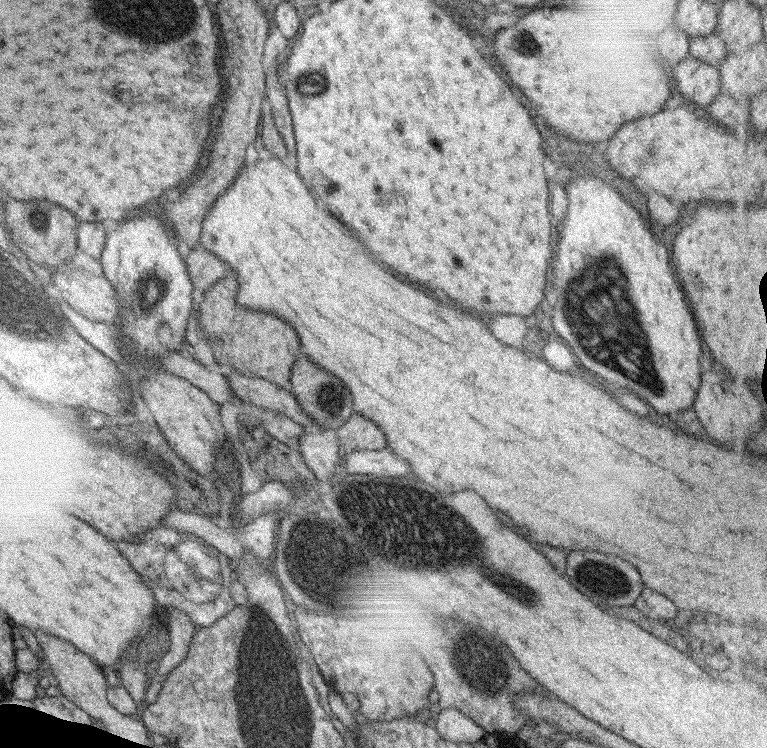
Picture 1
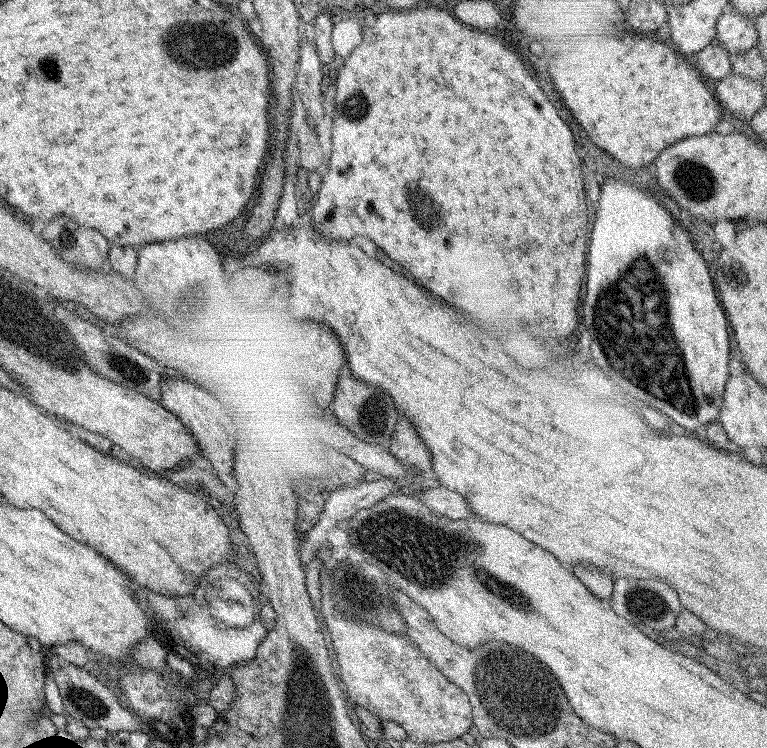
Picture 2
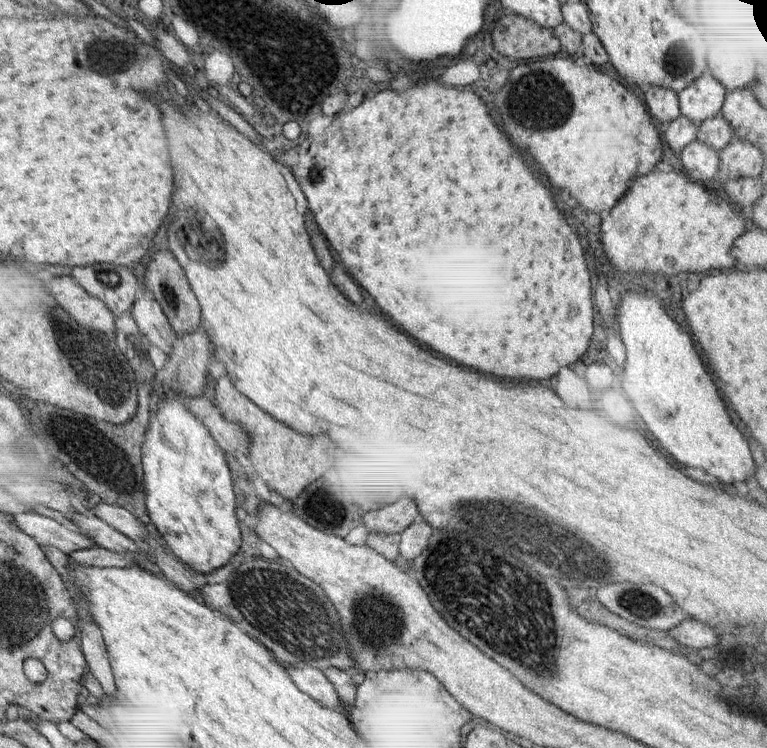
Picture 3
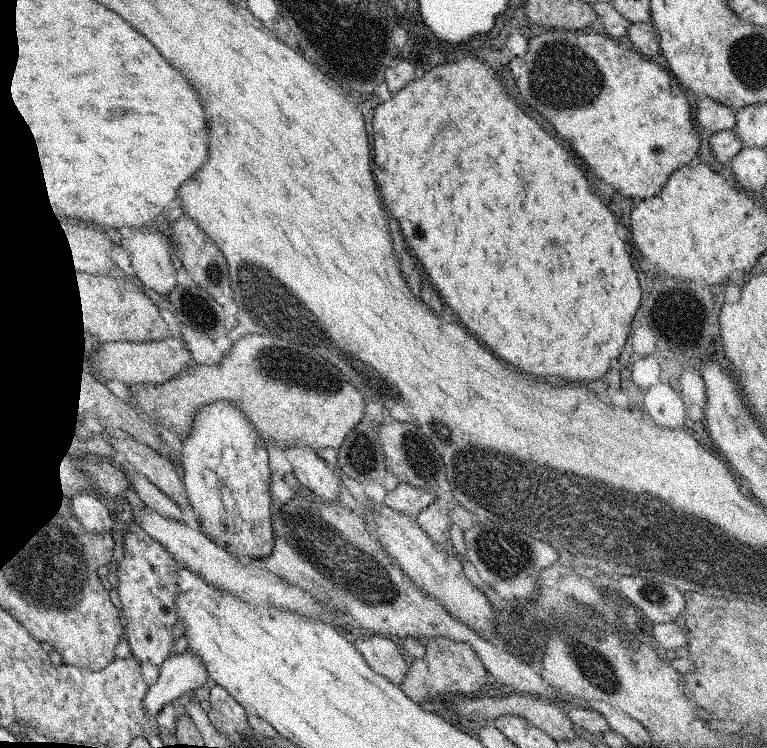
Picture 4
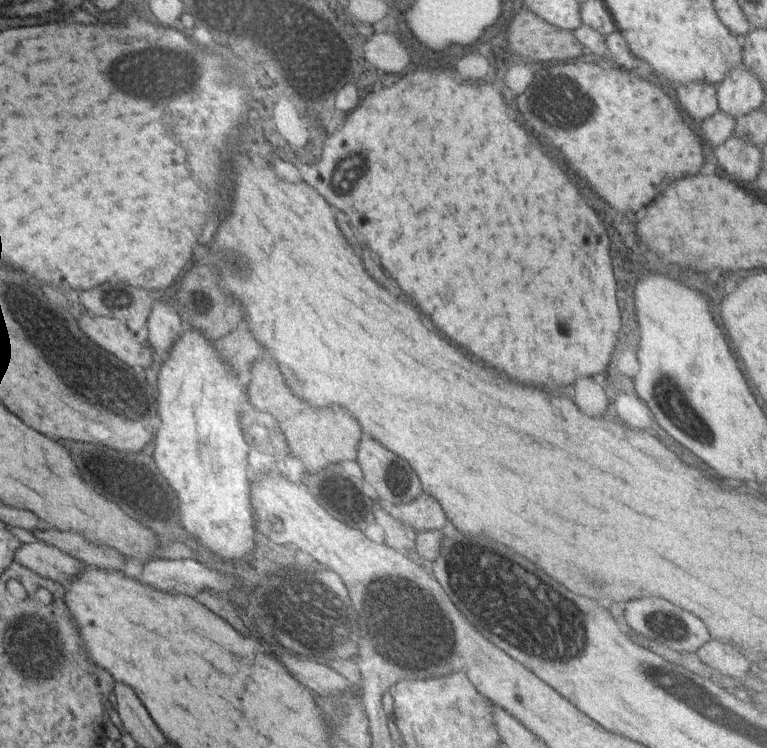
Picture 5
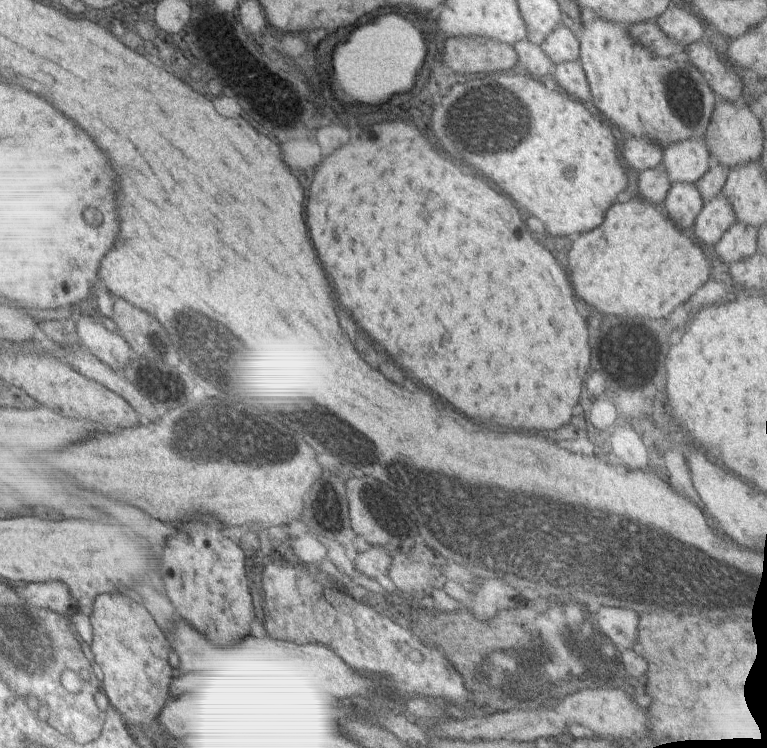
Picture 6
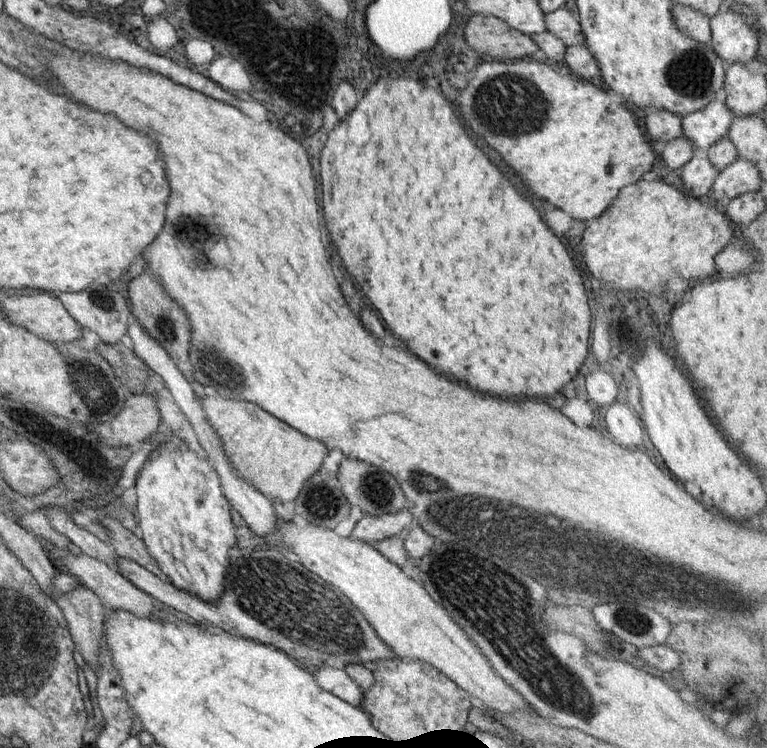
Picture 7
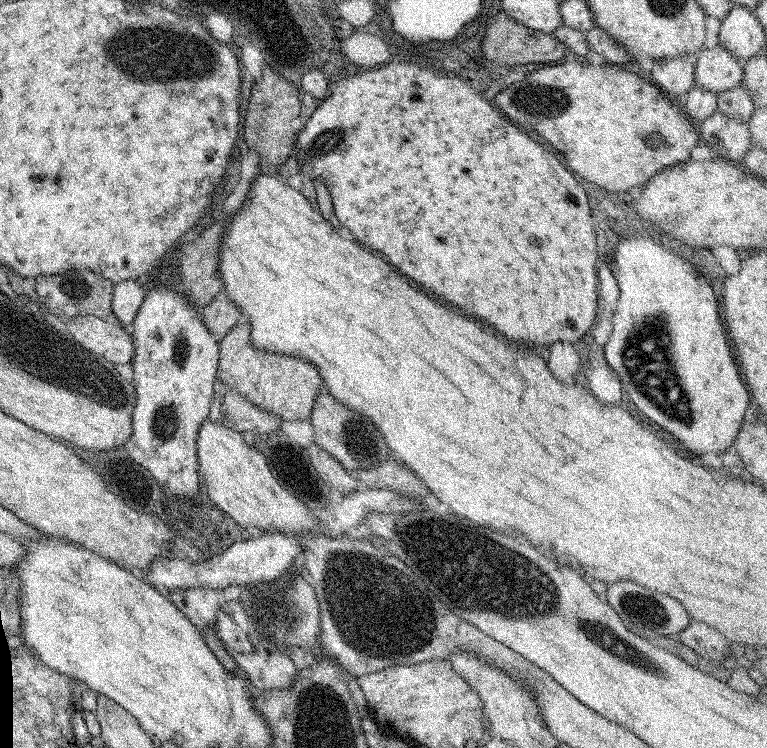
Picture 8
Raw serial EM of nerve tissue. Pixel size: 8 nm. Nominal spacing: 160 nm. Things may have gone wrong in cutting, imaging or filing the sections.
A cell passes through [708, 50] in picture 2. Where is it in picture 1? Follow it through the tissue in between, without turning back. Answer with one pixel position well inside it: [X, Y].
[674, 46]

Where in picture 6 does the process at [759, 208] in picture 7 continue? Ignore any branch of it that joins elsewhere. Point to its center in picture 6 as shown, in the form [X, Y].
[740, 242]

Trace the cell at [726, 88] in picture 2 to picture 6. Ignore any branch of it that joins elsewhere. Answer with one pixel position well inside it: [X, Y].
[684, 203]

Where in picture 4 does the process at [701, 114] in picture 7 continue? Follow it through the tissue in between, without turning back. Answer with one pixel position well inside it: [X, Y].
[757, 125]

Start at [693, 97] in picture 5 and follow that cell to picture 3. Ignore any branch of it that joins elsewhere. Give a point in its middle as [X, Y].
[665, 106]

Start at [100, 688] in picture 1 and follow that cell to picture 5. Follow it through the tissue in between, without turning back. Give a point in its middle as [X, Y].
[133, 713]

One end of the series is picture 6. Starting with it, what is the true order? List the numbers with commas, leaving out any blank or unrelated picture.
6, 4, 7, 3, 5, 8, 1, 2

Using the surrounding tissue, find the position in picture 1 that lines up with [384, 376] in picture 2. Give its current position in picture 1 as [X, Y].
[346, 342]

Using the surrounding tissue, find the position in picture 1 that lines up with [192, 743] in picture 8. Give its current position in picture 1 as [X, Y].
[144, 682]

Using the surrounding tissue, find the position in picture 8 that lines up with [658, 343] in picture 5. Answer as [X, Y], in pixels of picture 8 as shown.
[645, 328]

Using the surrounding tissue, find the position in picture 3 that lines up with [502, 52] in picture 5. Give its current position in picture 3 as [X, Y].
[496, 45]

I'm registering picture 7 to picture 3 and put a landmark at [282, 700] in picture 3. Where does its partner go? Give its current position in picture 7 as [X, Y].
[284, 691]

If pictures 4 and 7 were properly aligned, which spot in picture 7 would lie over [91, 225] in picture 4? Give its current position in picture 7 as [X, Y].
[33, 297]

